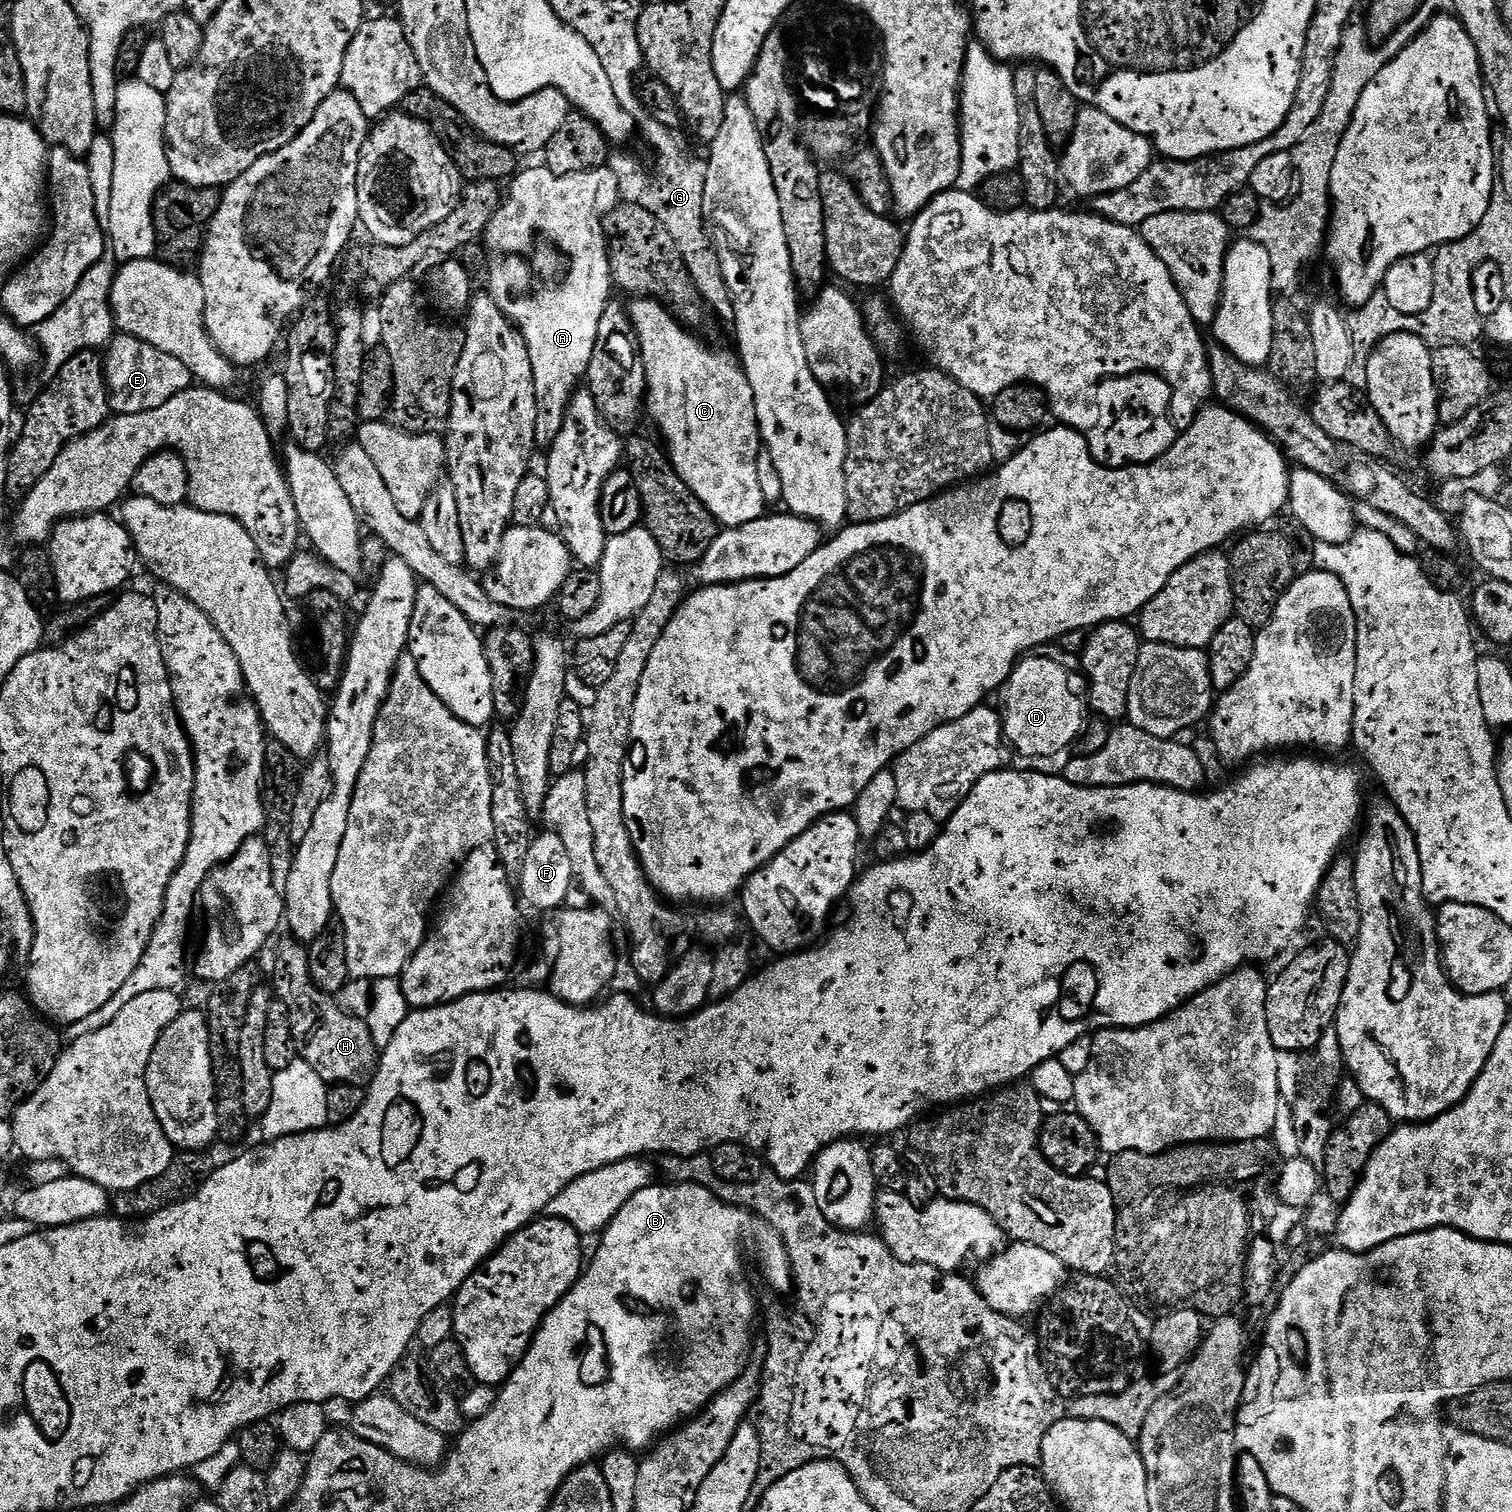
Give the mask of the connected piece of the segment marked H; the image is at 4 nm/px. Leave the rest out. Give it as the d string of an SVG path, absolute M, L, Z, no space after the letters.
M287 938L280 944L276 952L276 969L272 972L272 980L276 983L275 995L290 1010L290 1022L294 1030L297 1049L302 1050L302 1059L324 1079L329 1086L337 1084L367 1085L380 1062L372 1030L367 1019L345 1011L336 1004L331 995L320 989L312 981L308 969L308 949L301 941Z

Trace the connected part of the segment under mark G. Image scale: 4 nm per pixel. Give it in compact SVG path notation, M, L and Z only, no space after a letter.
M621 10L611 16L616 21L616 46L602 48L602 66L614 86L614 92L619 98L620 105L637 124L640 134L656 150L660 152L660 170L650 172L642 170L641 164L632 156L624 152L613 153L616 159L615 177L618 178L621 201L628 204L642 206L649 210L675 236L683 254L684 267L691 274L701 297L705 303L726 322L733 321L734 306L732 295L729 294L727 284L721 269L721 260L715 241L711 238L708 228L704 226L703 210L706 210L705 180L708 178L708 163L703 157L688 155L688 146L684 137L676 136L673 129L662 126L657 119L648 115L636 93L636 74L643 69L643 52L638 38L635 13L628 14Z

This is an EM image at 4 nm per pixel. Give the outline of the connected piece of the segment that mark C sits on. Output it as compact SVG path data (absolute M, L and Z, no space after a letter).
M636 298L633 304L627 305L628 316L632 319L632 331L636 340L640 343L640 356L644 359L644 373L646 374L646 382L648 383L648 394L646 397L650 416L656 419L656 424L660 427L660 432L664 435L663 443L666 445L668 459L676 473L684 479L686 486L690 486L690 490L696 497L707 506L710 514L718 522L727 522L729 525L735 526L746 520L757 520L759 516L765 515L766 505L764 495L762 494L762 485L758 482L758 458L762 451L762 441L760 439L760 423L758 422L758 414L754 406L754 390L750 390L750 382L744 373L744 366L740 363L735 355L732 356L728 352L715 352L712 348L700 344L700 340L696 336L691 336L689 329L667 307L662 306L661 301L655 298Z

